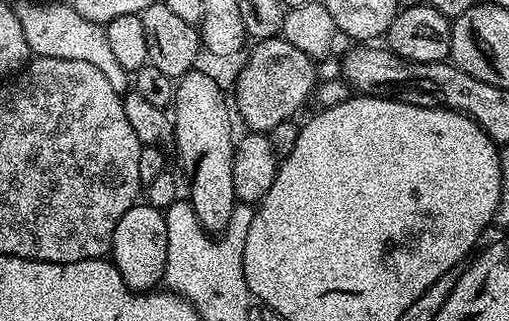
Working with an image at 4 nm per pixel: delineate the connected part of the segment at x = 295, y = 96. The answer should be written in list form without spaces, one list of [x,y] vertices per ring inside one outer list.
[[[282,36],[259,39],[253,46],[255,47],[236,80],[236,92],[232,98],[235,113],[248,126],[246,128],[253,133],[267,133],[275,125],[293,119],[296,116],[295,113],[306,102],[309,103],[318,83],[315,68],[317,65],[300,48],[294,47]]]

